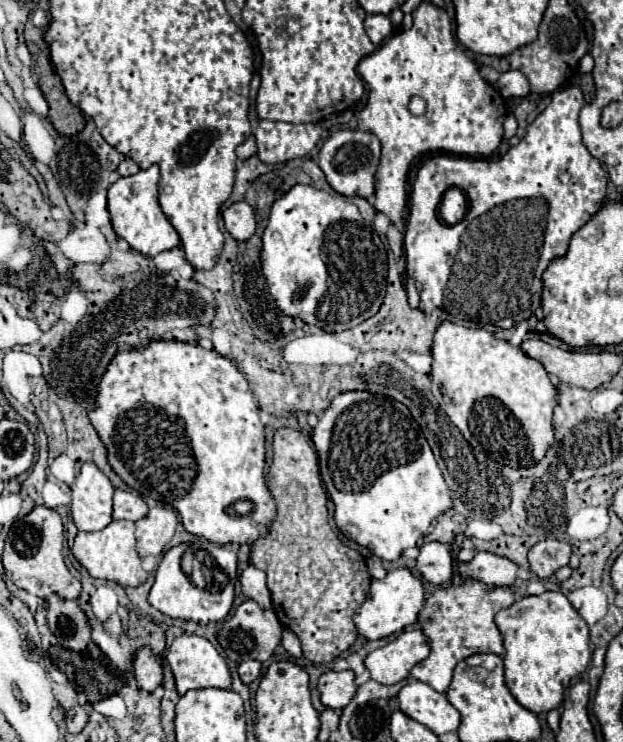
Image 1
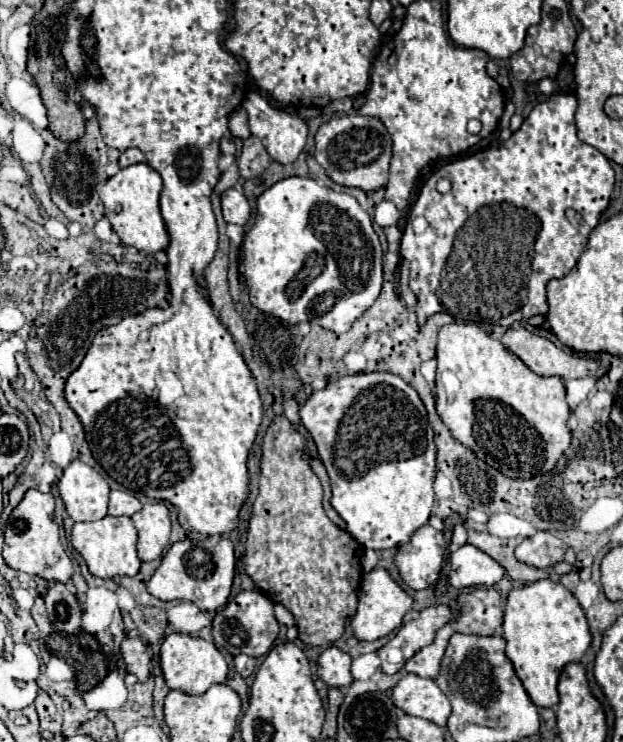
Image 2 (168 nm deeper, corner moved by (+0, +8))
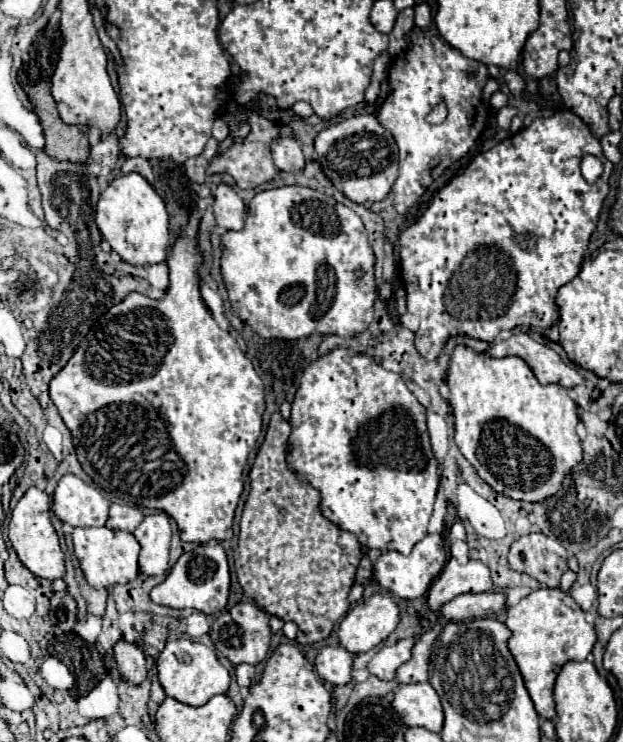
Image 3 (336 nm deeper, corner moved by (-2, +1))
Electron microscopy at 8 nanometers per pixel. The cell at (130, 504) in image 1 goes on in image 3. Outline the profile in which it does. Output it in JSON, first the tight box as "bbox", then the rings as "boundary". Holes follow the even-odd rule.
{"bbox":[106,505,144,531],"boundary":[[[110,505],[110,517],[106,521],[108,529],[116,529],[116,531],[134,531],[140,523],[142,523],[144,515],[138,507],[132,505]]]}

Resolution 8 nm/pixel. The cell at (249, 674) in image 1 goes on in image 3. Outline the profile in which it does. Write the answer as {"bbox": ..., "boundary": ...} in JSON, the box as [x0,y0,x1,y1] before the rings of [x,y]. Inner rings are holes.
{"bbox":[236,663,256,687],"boundary":[[[242,663],[242,665],[236,667],[236,681],[238,681],[240,687],[248,687],[248,685],[252,685],[254,677],[256,677],[256,667],[254,667],[254,665],[246,665],[246,663]]]}

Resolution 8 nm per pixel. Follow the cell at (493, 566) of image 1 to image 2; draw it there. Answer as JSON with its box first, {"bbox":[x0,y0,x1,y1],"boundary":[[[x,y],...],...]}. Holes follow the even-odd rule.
{"bbox":[448,544,506,588],"boundary":[[[472,544],[458,548],[448,560],[448,582],[454,588],[494,586],[504,574],[506,570],[492,556]]]}

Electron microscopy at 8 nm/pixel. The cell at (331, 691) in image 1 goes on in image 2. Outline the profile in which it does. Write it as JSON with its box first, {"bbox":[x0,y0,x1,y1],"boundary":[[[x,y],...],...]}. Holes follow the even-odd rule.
{"bbox":[318,646,354,688],"boundary":[[[336,646],[324,650],[318,658],[318,678],[328,688],[348,688],[354,678],[350,674],[350,656]]]}

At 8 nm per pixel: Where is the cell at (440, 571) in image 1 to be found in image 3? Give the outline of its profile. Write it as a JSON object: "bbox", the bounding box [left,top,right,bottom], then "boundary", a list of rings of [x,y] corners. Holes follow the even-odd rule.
{"bbox":[356,535,446,601],"boundary":[[[426,535],[422,541],[418,541],[414,545],[410,555],[402,555],[398,551],[382,553],[370,569],[364,569],[360,573],[360,577],[356,581],[362,585],[368,585],[374,579],[374,583],[378,583],[382,589],[390,591],[392,595],[412,601],[412,599],[424,597],[428,593],[434,577],[440,575],[444,565],[446,565],[446,553],[442,547],[442,537],[440,535]]]}

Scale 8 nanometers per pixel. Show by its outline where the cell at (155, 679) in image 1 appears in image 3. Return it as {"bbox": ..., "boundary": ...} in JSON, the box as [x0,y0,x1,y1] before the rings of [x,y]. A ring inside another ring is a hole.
{"bbox":[114,639,148,685],"boundary":[[[120,639],[114,645],[114,659],[116,659],[118,671],[120,671],[124,681],[140,685],[146,679],[146,673],[148,673],[146,657],[138,645],[126,643]]]}

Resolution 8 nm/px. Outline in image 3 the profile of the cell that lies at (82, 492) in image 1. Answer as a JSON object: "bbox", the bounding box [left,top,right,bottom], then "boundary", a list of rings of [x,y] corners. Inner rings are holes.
{"bbox":[52,475,108,527],"boundary":[[[64,475],[54,491],[52,513],[70,527],[104,527],[108,501],[76,475]]]}

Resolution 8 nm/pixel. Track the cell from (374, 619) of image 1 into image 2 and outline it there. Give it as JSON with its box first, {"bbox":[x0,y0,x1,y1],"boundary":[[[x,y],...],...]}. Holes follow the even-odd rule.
{"bbox":[350,568,412,640],"boundary":[[[374,568],[370,572],[364,574],[362,586],[360,586],[360,600],[358,600],[358,610],[350,622],[354,636],[358,640],[378,640],[386,634],[390,634],[394,628],[398,628],[402,624],[402,618],[406,612],[412,610],[412,596],[408,596],[398,584],[396,580],[388,574],[388,570],[384,568]]]}

